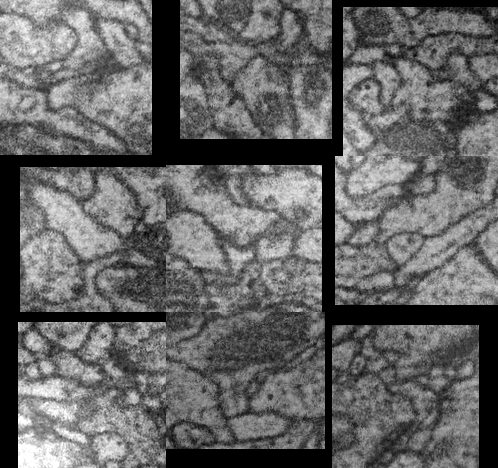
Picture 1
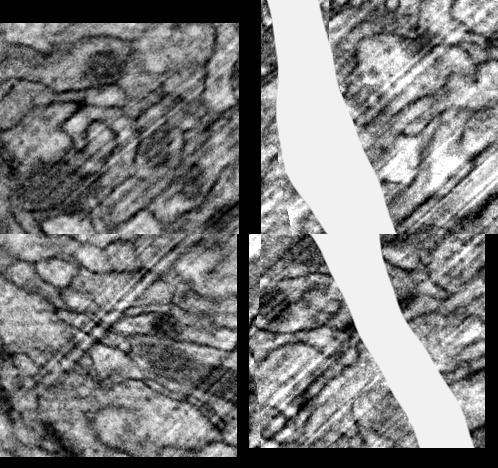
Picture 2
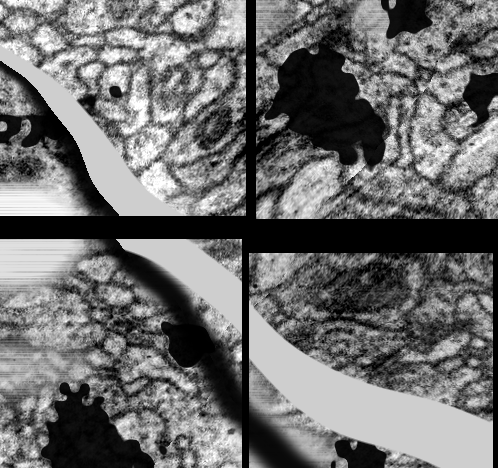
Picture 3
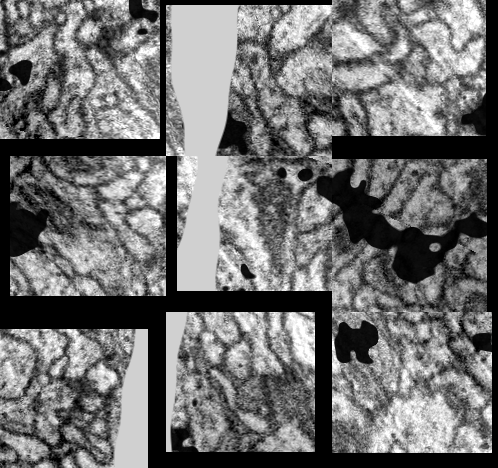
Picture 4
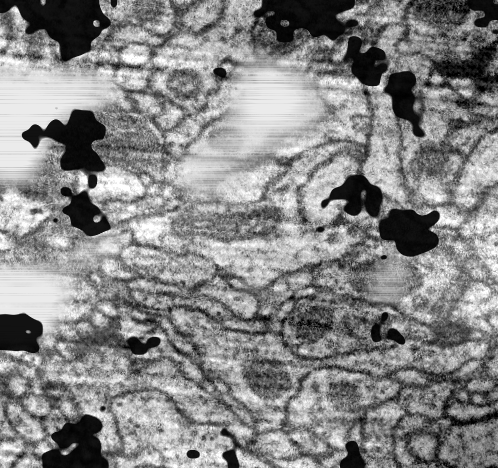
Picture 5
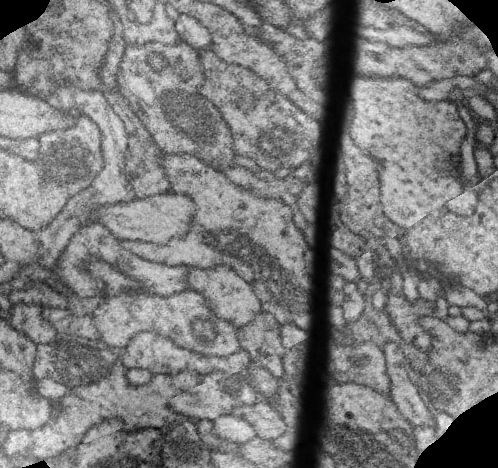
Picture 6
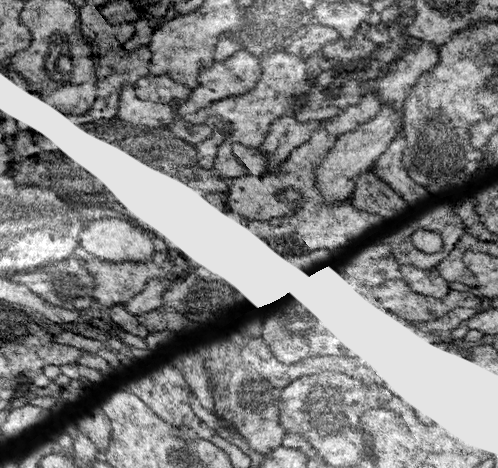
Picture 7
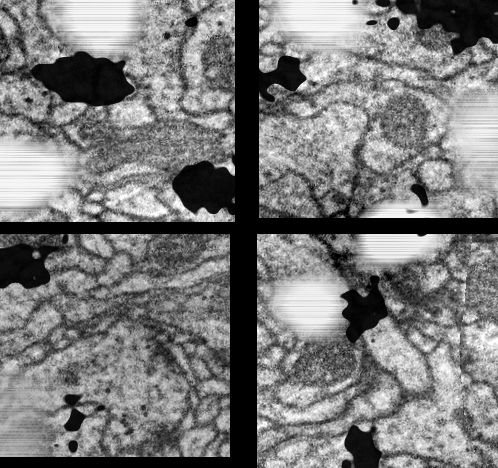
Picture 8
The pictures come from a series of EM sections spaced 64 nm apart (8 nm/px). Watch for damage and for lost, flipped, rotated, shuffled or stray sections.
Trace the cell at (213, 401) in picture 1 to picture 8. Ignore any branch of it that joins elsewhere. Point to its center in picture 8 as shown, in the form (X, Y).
(403, 119)

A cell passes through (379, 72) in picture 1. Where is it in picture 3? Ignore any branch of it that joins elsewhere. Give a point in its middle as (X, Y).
(91, 72)

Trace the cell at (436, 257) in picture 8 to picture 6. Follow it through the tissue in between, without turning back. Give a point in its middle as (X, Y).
(29, 318)

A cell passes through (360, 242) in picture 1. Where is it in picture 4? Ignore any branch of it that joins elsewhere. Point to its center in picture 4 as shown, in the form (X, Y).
(247, 196)

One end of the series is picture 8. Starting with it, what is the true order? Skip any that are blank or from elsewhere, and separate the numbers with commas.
8, 7, 6, 5, 4, 3, 2, 1

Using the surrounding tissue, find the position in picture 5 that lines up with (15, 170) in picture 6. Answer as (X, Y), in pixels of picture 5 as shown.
(458, 116)

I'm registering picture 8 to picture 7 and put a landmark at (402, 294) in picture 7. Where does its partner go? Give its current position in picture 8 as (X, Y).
(329, 66)

